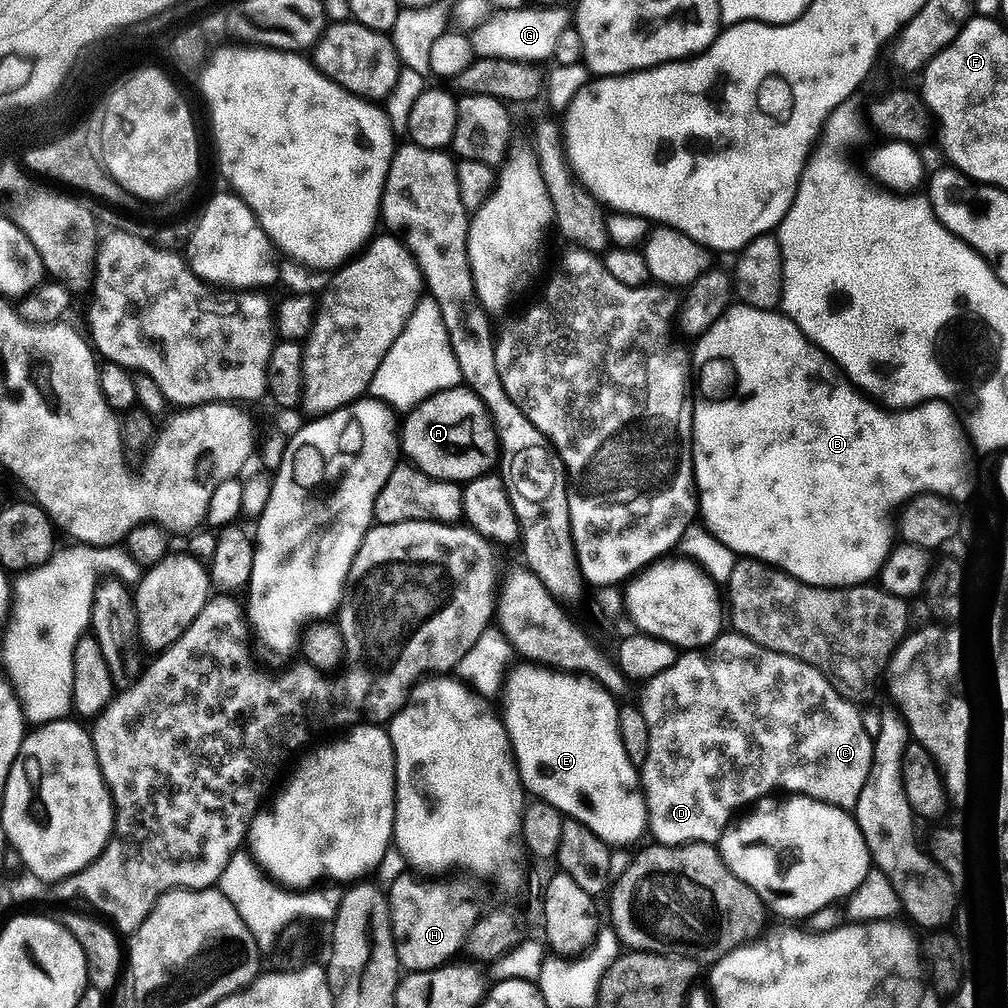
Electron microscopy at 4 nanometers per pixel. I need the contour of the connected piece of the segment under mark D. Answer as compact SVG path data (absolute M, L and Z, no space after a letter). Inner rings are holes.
M731 630L718 635L715 641L704 648L681 651L677 655L674 666L669 666L666 670L662 670L662 674L654 674L654 678L643 681L641 688L644 689L640 692L638 707L642 718L646 720L648 744L644 759L638 764L639 788L643 793L646 828L650 836L652 832L651 839L657 844L695 844L699 842L713 845L719 841L720 833L737 815L738 810L754 804L757 800L763 800L764 797L776 793L805 796L812 792L816 794L820 788L820 786L816 786L820 776L816 776L812 772L820 772L820 770L812 770L812 766L810 768L804 766L802 760L798 758L798 728L802 730L802 720L848 720L855 715L853 711L845 708L849 697L837 691L828 677L814 666L810 666L793 656L778 654L774 650L766 650L762 646L758 646L758 642L750 642L750 638L740 636Z

